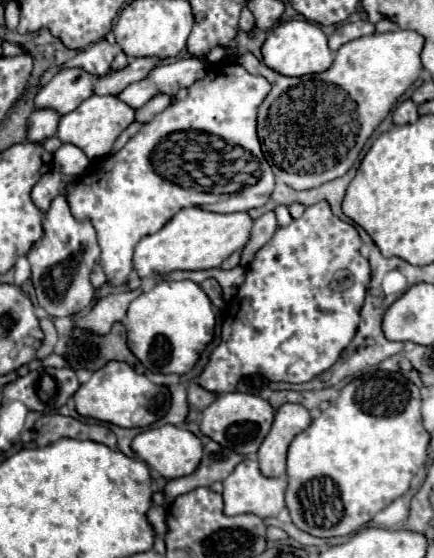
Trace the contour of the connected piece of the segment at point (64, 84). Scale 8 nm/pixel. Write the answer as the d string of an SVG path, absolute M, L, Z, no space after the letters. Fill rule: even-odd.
M81 67L61 69L45 87L41 87L41 91L35 97L35 105L39 109L51 107L59 115L65 115L77 109L81 101L93 95L93 79L95 77L91 73L85 73L85 69Z

